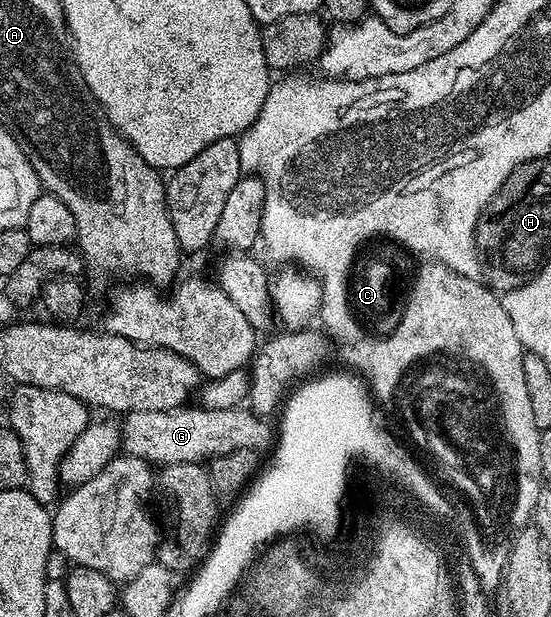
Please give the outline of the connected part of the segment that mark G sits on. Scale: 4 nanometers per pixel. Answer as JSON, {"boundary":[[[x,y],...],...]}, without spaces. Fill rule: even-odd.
{"boundary":[[[184,405],[181,407],[176,407],[173,411],[128,411],[126,412],[125,418],[127,420],[122,420],[121,423],[121,447],[124,452],[128,451],[135,459],[144,459],[147,463],[159,463],[158,465],[166,465],[169,463],[197,463],[200,461],[210,460],[216,455],[228,455],[234,451],[240,451],[241,449],[249,449],[250,451],[256,450],[260,453],[267,453],[272,450],[273,447],[273,427],[271,427],[266,418],[260,414],[256,414],[251,409],[232,409],[230,411],[208,411],[202,406],[196,405],[196,407],[191,407],[192,405]]]}

